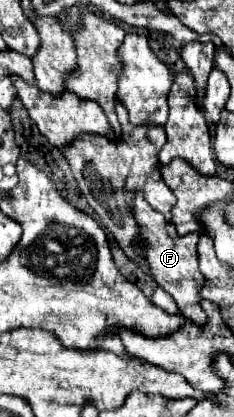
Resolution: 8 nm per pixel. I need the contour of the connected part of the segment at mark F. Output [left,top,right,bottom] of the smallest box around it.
[132,191,206,325]

